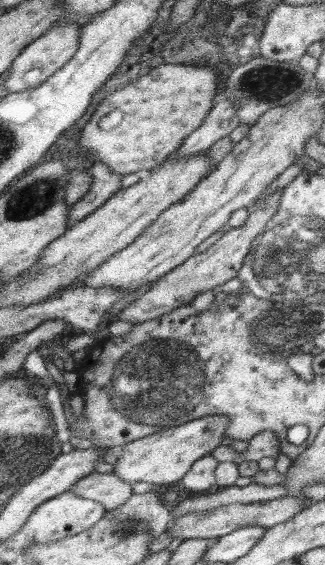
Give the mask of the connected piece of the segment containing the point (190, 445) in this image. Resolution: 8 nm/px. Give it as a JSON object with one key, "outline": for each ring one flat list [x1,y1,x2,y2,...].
{"outline":[[208,415,133,440,119,448,118,461,113,464,112,473,131,485,135,482,150,482,160,486,172,486,190,470,194,462,220,445,228,423,229,418,226,415]]}

